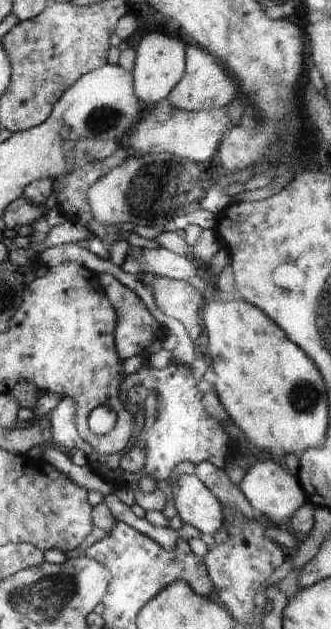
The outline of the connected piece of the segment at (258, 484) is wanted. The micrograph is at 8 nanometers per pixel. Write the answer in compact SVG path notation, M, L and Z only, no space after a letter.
M272 459L260 460L248 468L239 483L239 489L244 493L253 509L278 524L286 521L288 523L290 516L309 501L297 477L292 476L284 466Z

